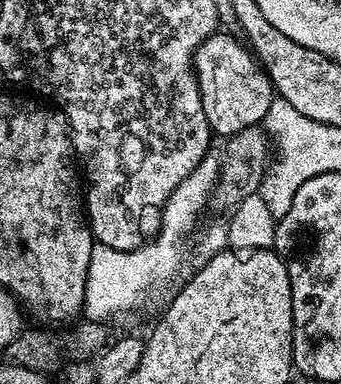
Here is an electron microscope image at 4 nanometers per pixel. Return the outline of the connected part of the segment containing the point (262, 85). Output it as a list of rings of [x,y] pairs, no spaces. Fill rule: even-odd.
[[[216,32],[194,54],[194,75],[198,81],[204,116],[215,135],[229,136],[244,132],[244,128],[257,126],[265,120],[265,113],[276,99],[270,77],[262,69],[249,49],[230,34]]]

